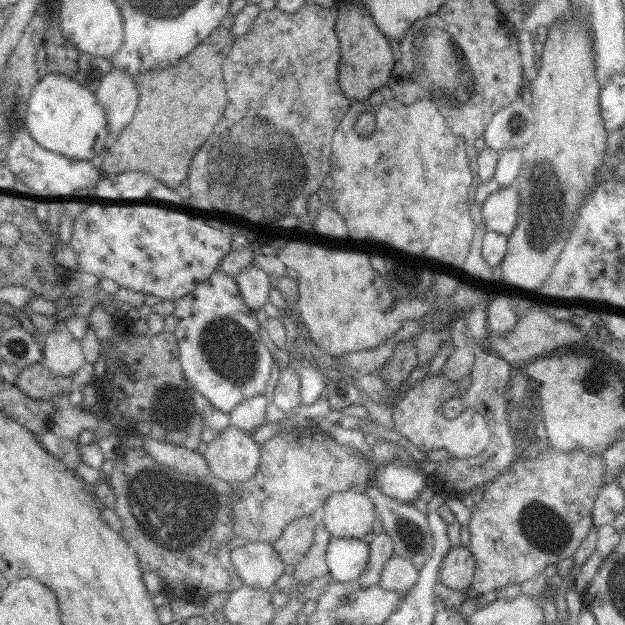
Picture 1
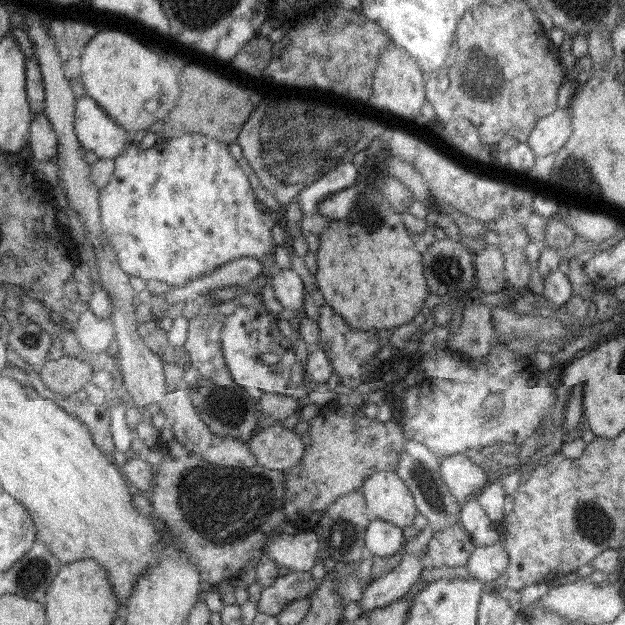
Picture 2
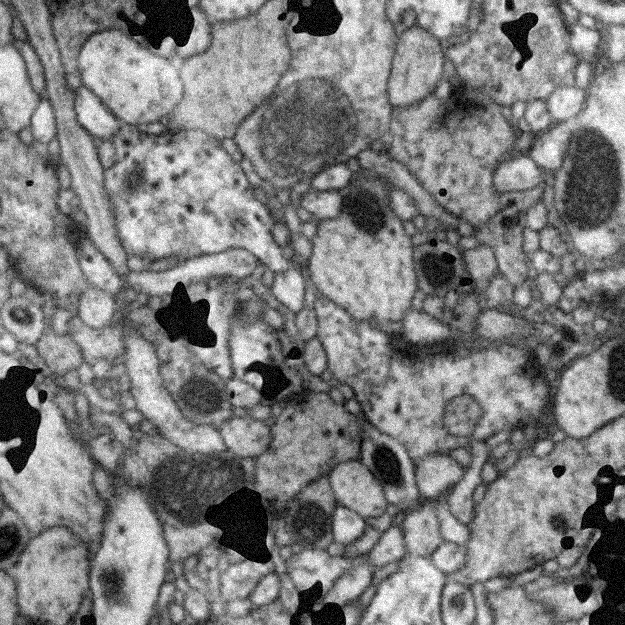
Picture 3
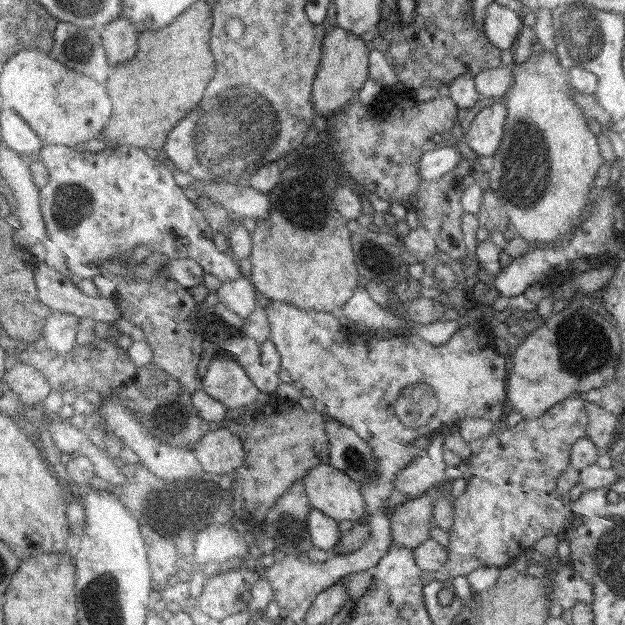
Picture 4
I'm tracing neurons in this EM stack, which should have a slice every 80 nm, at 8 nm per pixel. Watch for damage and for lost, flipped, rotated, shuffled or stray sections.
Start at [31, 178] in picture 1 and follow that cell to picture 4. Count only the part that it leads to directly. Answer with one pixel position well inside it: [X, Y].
[19, 136]

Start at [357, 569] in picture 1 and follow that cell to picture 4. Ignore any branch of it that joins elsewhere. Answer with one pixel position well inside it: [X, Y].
[325, 532]

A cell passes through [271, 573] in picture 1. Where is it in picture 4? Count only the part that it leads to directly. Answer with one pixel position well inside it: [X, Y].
[215, 544]

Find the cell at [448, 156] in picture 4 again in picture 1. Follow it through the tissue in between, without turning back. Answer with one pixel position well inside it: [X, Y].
[501, 211]

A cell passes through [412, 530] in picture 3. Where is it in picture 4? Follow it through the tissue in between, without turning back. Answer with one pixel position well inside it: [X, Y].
[412, 521]

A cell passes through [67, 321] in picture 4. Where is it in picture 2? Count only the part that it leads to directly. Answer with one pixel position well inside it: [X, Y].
[96, 335]

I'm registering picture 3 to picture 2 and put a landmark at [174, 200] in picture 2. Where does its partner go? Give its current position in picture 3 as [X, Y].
[173, 187]

